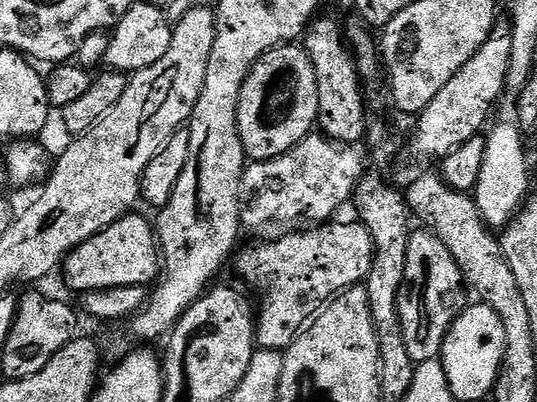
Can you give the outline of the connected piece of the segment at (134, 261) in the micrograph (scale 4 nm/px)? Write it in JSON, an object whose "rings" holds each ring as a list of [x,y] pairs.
{"rings":[[[138,212],[124,214],[115,224],[103,232],[91,236],[83,244],[74,248],[63,261],[65,282],[73,290],[88,292],[123,288],[124,286],[144,286],[156,283],[161,268],[161,255],[157,245],[154,227]]]}

